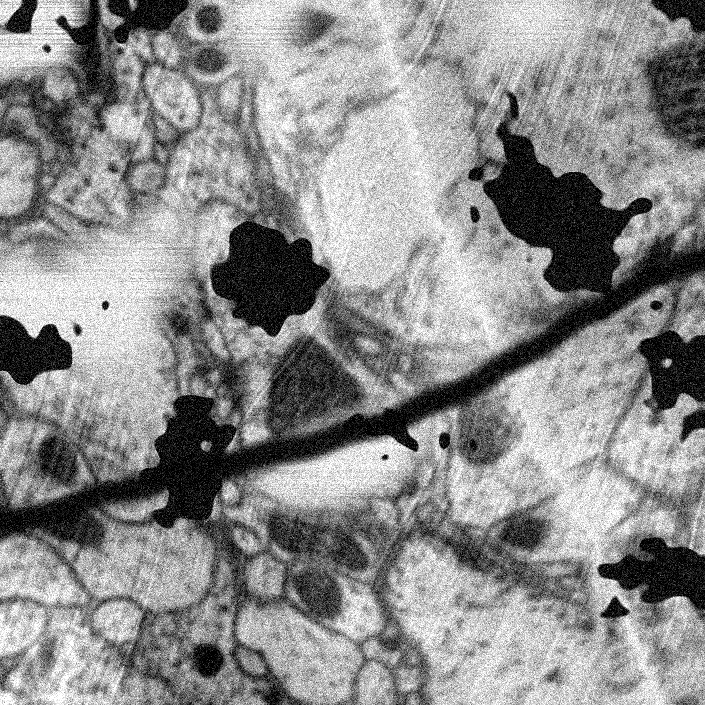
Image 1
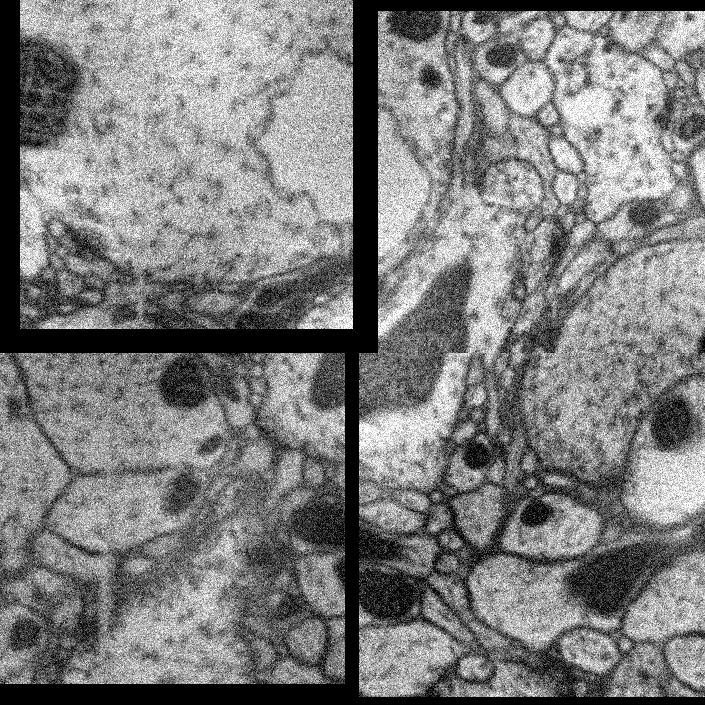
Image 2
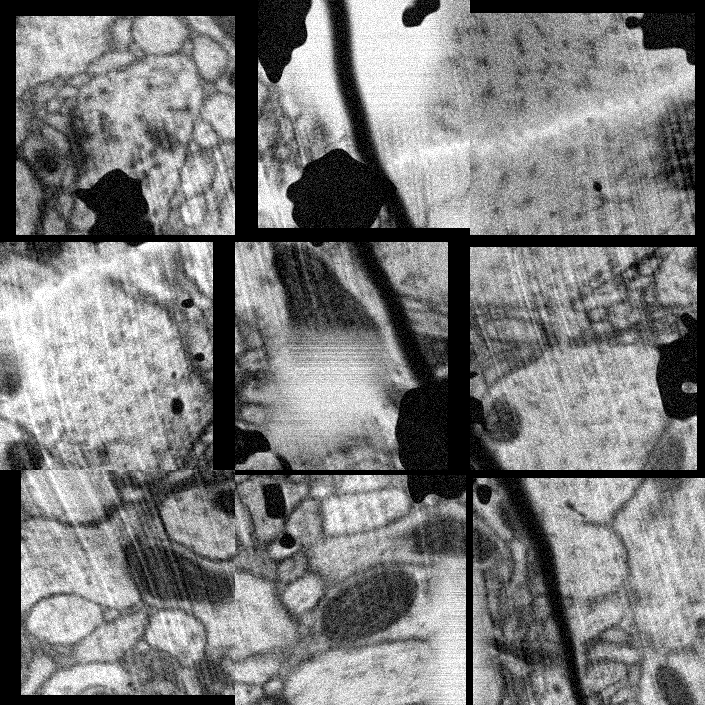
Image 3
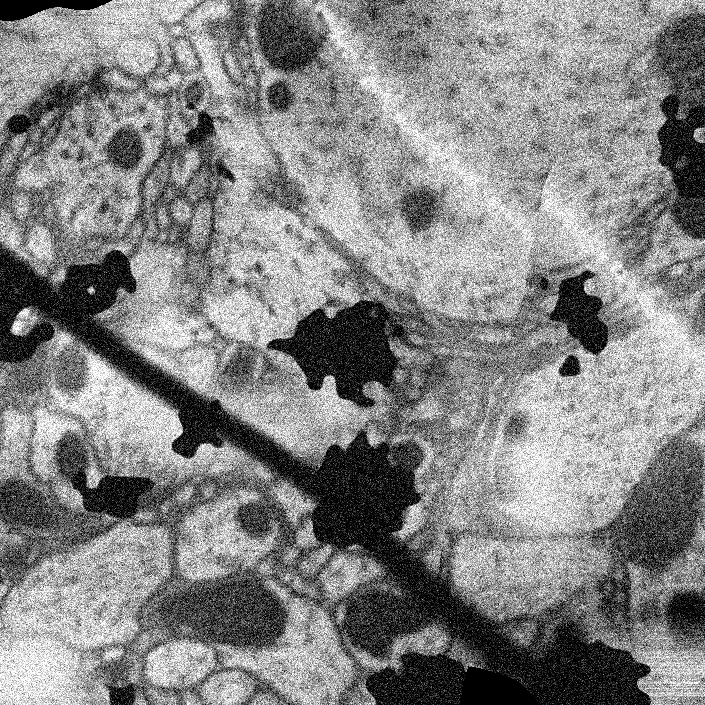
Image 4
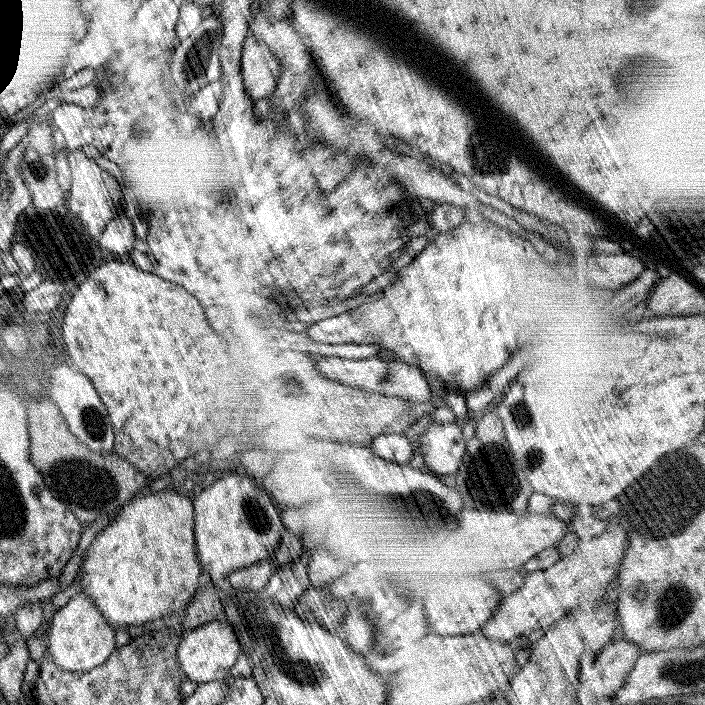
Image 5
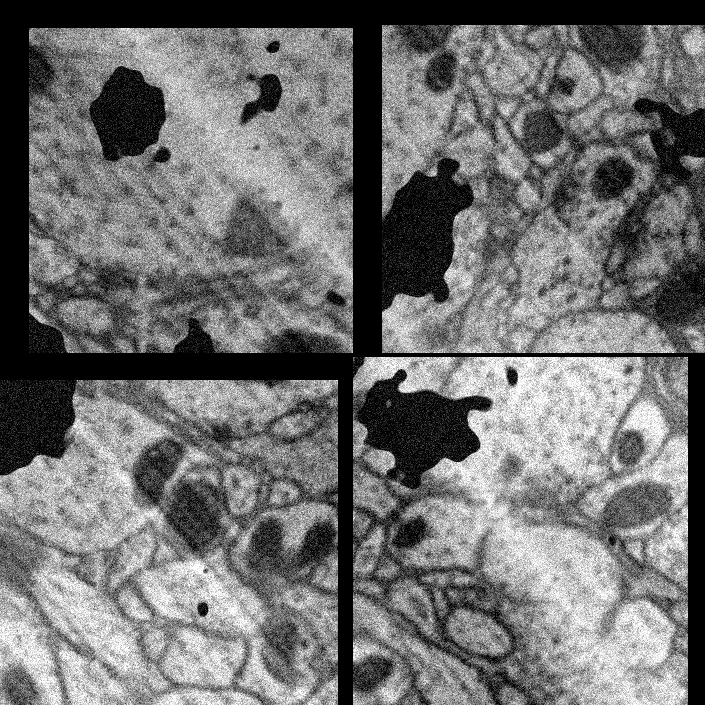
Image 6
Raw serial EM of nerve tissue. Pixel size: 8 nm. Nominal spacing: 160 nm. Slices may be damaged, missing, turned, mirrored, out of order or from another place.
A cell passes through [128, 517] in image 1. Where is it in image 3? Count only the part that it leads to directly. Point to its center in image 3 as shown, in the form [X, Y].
[216, 520]

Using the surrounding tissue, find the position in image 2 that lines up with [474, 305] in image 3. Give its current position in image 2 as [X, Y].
[229, 275]

